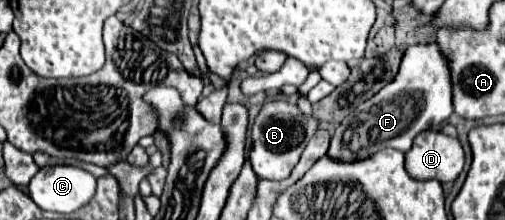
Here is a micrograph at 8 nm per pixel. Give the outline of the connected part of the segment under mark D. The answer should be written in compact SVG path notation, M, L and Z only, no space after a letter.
M425 130L425 132L417 134L417 138L413 140L413 148L405 154L405 168L407 168L409 176L415 180L453 182L461 174L463 162L465 162L465 154L463 154L459 140L451 138L443 132L435 132L435 130Z

